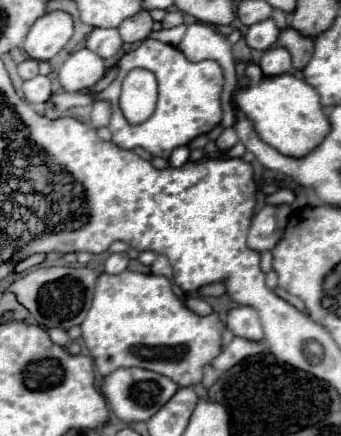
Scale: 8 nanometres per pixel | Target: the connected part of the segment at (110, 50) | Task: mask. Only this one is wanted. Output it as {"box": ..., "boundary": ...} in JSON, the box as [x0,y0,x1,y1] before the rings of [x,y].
{"box":[85,29,123,59],"boundary":[[[93,29],[85,41],[85,47],[103,59],[109,59],[119,53],[119,49],[123,47],[123,41],[117,29]]]}

